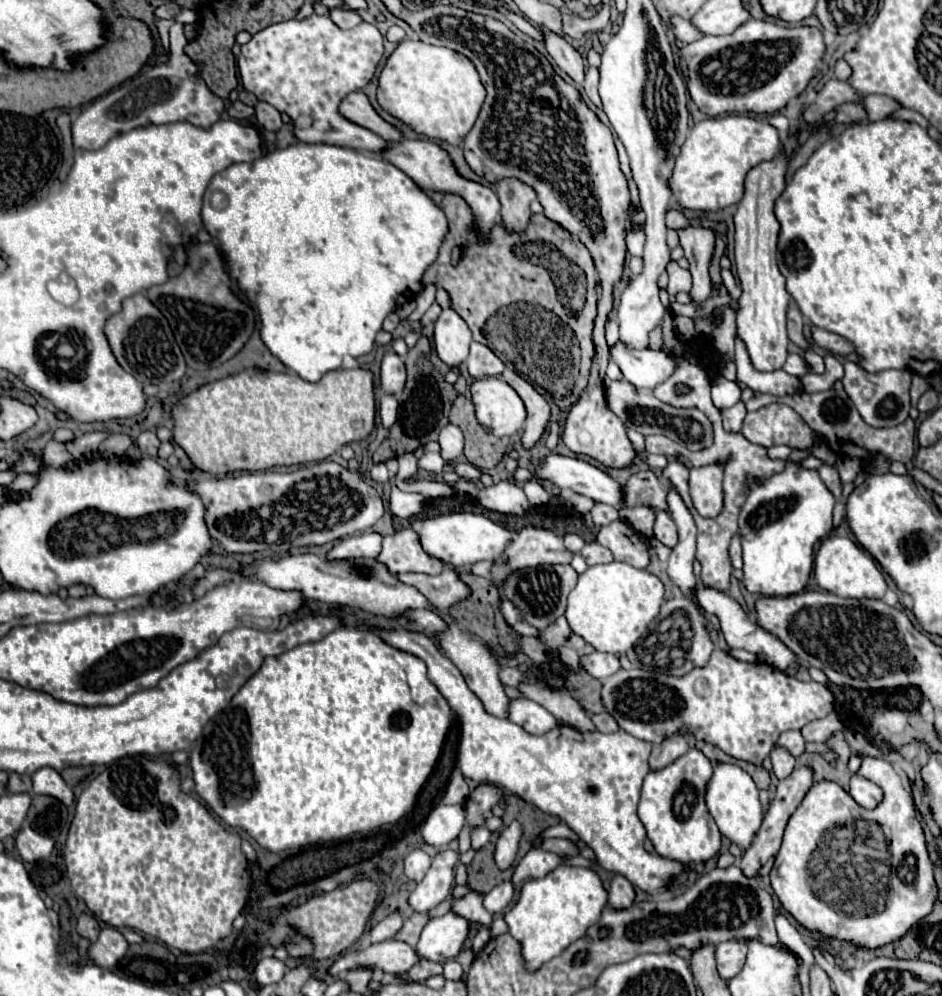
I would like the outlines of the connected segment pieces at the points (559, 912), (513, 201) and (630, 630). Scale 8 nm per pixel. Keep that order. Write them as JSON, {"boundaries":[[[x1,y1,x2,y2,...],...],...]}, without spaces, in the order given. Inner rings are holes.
{"boundaries":[[[562,864,544,878,528,880,522,886,518,902,504,916,508,932,520,942,526,970,536,972,544,962,562,954,572,942,586,936,586,930,600,920,606,900,608,892,604,890,598,874,590,868]],[[516,180,498,182,496,194,500,200,500,216,502,226,508,232,522,234,530,222,530,202,534,200,536,192,530,186,524,186]],[[624,562,598,564,598,566,590,566,584,574,580,574,576,588,568,596,566,620,572,632,582,636,596,650,610,652,610,654,624,654,636,644,636,640,646,632,650,622,660,614,662,602,664,602,664,584,654,574,634,568,630,564,624,564]]]}

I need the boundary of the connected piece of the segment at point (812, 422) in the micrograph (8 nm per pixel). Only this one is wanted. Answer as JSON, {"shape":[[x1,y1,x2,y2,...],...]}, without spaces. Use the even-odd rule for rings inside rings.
{"shape":[[826,390,820,394,804,394,804,392,796,392,792,396,784,396,784,398,776,398,770,394,754,394,748,402,746,408,748,410,758,410,760,406,772,404,772,402,784,402,790,408,794,408,802,420,830,446,830,450,834,450,838,456,848,456,848,458,858,458,862,460,862,468,864,474,870,474,872,464,870,460,874,460,876,456,884,456,888,462,910,462,914,456,914,420,908,418,906,422,902,422,900,426,892,428,892,430,872,430,872,426,868,426,854,402,848,398,848,394,844,390]]}

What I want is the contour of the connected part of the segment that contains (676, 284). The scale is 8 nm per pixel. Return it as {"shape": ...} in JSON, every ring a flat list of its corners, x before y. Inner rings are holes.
{"shape":[[670,262,668,264,668,292,670,294,676,294,678,290,690,290,692,286,692,278,690,278,690,272,680,268,676,262]]}

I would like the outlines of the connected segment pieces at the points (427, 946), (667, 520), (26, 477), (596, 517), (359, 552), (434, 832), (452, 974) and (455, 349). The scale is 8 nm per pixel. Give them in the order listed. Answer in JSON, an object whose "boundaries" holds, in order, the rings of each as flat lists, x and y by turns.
{"boundaries":[[[450,910,444,916,428,920,428,924,422,928,416,950,422,958,432,962,456,958,468,938,468,932,470,922,464,916]],[[658,510,656,524,654,524,654,536,656,536,662,544,666,544,666,546,670,546,670,548,676,546,676,542,674,542,674,540,678,540,676,526,674,526,674,522,672,522,672,516,670,516,666,510]],[[20,474,12,482,14,486,10,486,10,490,30,490,30,488,34,488,38,484,38,480,40,480,40,474]],[[594,504,590,514,592,514,592,520,596,526,606,526,618,518,618,510,608,504]],[[364,532,348,536,338,542,326,558,376,558,382,550,382,536,378,532]],[[438,803,420,826,421,835,430,846,442,848,458,838,466,822,464,804,446,805]],[[448,960,444,962,444,980,460,980,462,976,462,966,456,960]],[[452,308,442,310,434,324,434,344,438,358,448,366,458,366,466,360,472,342,472,332,468,324,458,318]]]}

